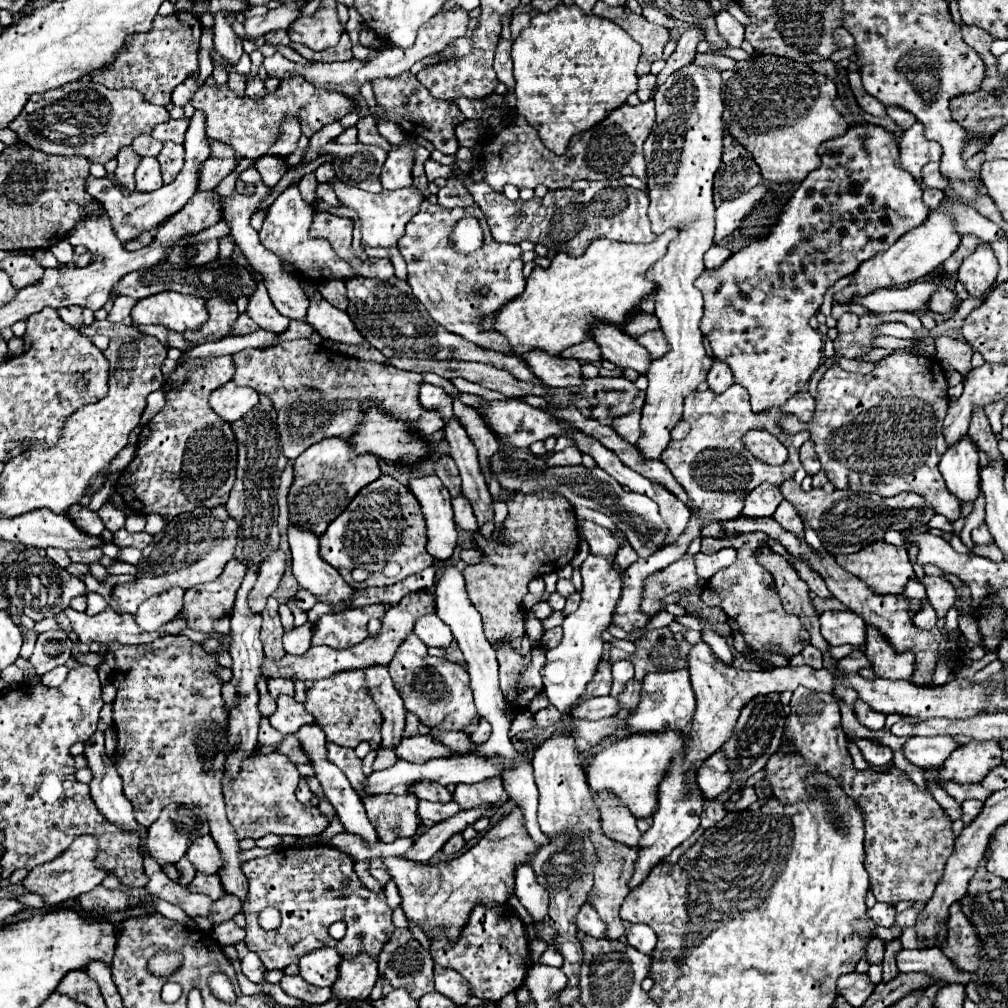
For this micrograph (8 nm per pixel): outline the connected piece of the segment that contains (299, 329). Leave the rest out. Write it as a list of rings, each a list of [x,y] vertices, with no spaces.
[[[290,322],[290,328],[284,334],[278,334],[278,342],[294,340],[294,338],[310,338],[314,328],[306,322]]]

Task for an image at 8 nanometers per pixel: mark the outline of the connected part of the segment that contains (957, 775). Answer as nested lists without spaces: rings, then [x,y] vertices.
[[[969,742],[957,748],[940,766],[938,778],[940,782],[956,782],[956,784],[976,784],[982,782],[984,776],[998,764],[1002,764],[1002,748],[998,742]]]

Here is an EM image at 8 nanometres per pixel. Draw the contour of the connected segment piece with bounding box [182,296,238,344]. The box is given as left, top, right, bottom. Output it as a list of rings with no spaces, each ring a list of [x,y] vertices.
[[[214,296],[206,300],[208,308],[208,322],[202,324],[198,330],[188,330],[184,332],[184,340],[190,344],[202,344],[202,342],[216,342],[232,334],[232,324],[238,318],[238,308],[234,300],[226,300],[222,296]]]

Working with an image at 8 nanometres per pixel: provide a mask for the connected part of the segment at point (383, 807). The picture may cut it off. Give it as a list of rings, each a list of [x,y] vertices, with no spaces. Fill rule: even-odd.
[[[384,794],[364,798],[364,808],[382,842],[394,842],[396,838],[414,838],[414,834],[418,832],[418,800],[410,794]]]

